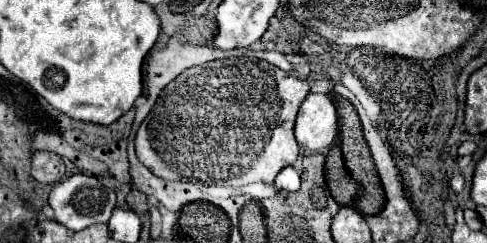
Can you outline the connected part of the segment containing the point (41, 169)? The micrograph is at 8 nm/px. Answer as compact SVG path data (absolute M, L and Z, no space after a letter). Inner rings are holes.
M35 150L31 156L31 176L43 184L61 182L65 174L65 164L59 154L49 150Z

